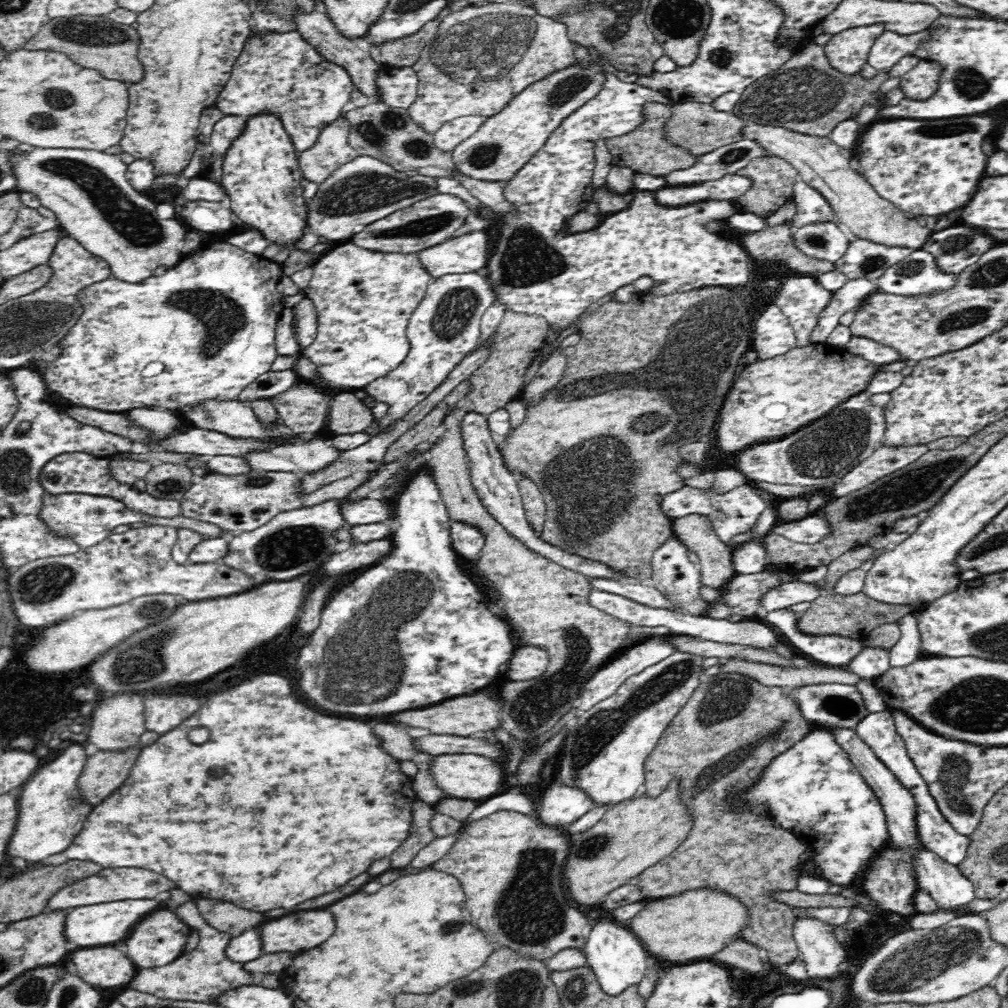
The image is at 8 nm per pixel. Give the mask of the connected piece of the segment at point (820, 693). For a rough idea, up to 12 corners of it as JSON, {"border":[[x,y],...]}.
{"border":[[851,684],[785,688],[802,717],[854,729],[866,709]]}

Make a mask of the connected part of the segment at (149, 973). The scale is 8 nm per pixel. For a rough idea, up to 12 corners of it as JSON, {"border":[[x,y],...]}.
{"border":[[193,901],[175,915],[198,933],[198,947],[140,970],[125,986],[162,1000],[214,1002],[257,984],[226,957],[230,936]]}

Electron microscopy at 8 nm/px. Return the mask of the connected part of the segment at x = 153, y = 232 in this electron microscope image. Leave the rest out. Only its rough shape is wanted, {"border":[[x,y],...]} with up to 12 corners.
{"border":[[20,147],[9,165],[59,226],[137,283],[181,261],[118,151]]}

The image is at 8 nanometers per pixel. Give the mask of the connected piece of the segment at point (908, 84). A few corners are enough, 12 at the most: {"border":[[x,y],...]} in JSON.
{"border":[[919,59],[901,77],[906,98],[926,100],[938,90],[942,67]]}

